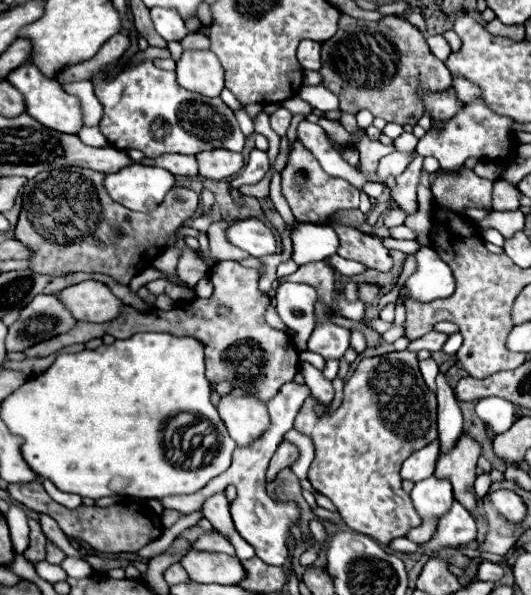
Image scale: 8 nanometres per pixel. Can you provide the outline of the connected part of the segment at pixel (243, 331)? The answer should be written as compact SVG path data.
M222 261L210 269L210 281L214 283L214 293L210 299L194 299L188 303L178 303L170 311L154 309L152 313L138 313L126 305L120 317L108 323L98 325L80 321L72 331L36 343L22 353L26 357L46 357L66 345L86 343L104 335L112 335L114 339L128 339L142 331L162 331L178 337L190 335L204 343L206 379L210 385L228 381L232 383L232 389L240 387L246 391L246 395L268 403L284 383L294 379L294 373L298 371L298 349L288 333L276 331L264 321L264 311L270 303L270 297L258 289L256 269L246 269L236 261Z

